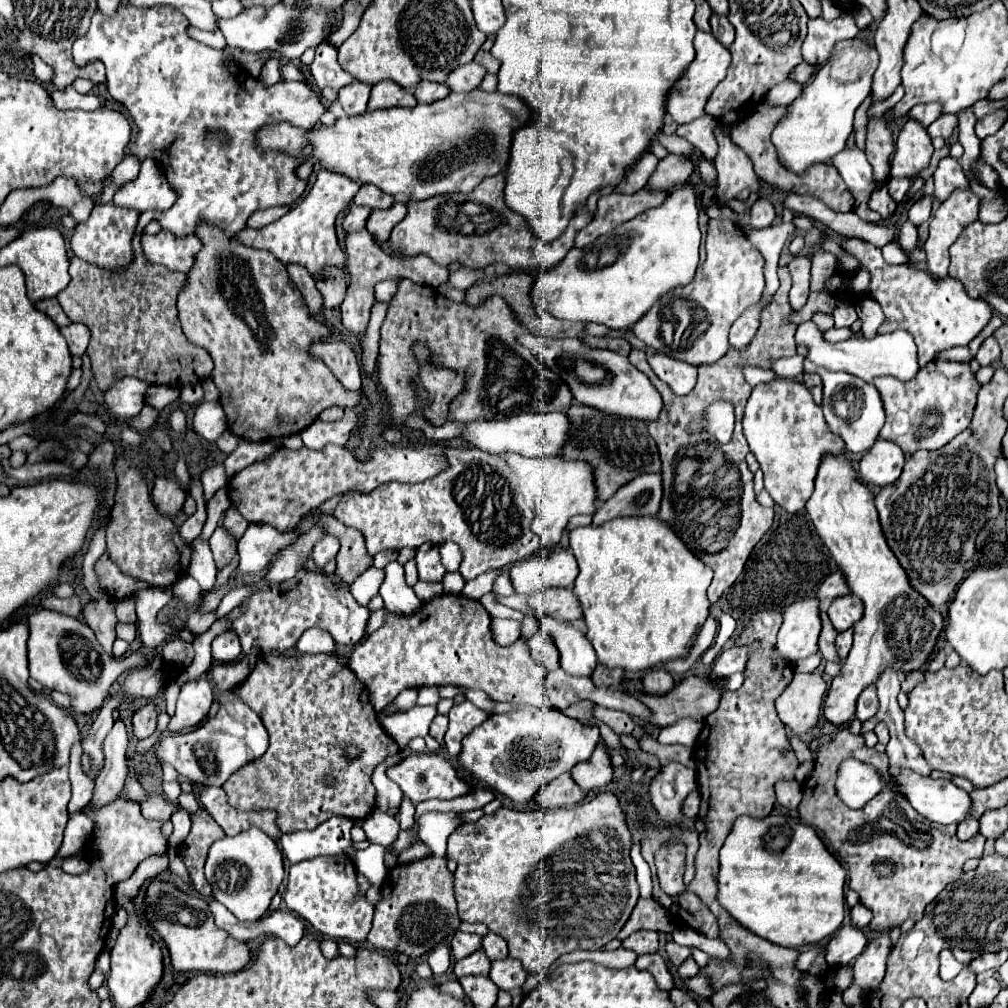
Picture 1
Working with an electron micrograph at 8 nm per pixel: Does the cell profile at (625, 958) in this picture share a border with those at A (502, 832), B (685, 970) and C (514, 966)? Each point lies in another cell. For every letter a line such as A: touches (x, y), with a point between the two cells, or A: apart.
A: touches (573, 951)
B: apart
C: apart

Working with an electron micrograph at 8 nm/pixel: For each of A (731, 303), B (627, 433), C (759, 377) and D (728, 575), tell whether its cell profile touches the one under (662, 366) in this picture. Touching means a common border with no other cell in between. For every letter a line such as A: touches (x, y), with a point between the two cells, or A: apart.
A: touches (676, 358)
B: apart
C: apart
D: touches (668, 385)

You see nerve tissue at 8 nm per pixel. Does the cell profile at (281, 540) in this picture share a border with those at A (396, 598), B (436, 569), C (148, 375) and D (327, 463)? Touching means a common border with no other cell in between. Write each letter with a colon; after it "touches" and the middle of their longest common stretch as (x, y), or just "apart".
A: apart
B: apart
C: apart
D: touches (269, 525)

